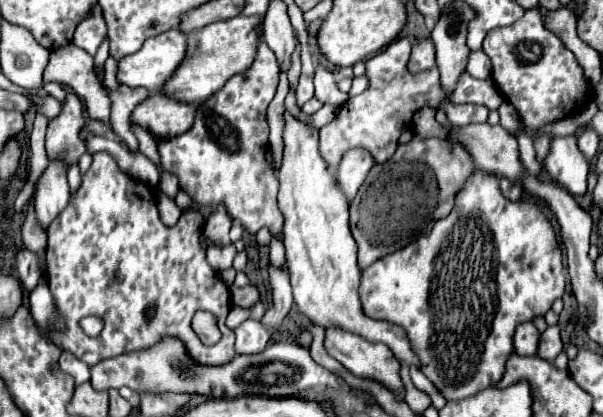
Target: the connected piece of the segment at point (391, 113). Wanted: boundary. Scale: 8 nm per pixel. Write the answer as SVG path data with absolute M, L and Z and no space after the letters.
M400 37L392 41L386 49L382 49L378 55L366 59L366 77L368 77L368 89L362 91L356 97L350 97L342 107L336 109L336 117L320 129L320 153L326 163L330 163L330 151L348 151L354 147L362 147L370 151L374 163L384 163L390 159L398 147L398 137L410 129L412 115L420 107L432 107L438 109L440 103L480 103L488 109L498 109L504 101L498 89L494 87L492 79L480 81L470 77L468 71L462 73L462 79L458 79L458 87L454 87L452 93L442 91L440 73L438 69L430 69L418 75L412 75L406 69L410 57L410 41Z

